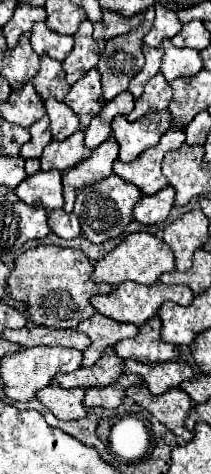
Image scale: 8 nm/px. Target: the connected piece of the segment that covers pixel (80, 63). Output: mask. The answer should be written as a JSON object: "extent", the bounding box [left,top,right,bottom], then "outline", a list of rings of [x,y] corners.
{"extent":[62,20,106,86],"outline":[[[84,20],[74,34],[74,48],[68,54],[68,58],[62,62],[62,68],[66,72],[66,82],[72,86],[76,84],[88,70],[96,68],[100,54],[104,52],[106,42],[96,42],[92,38],[92,22]]]}

